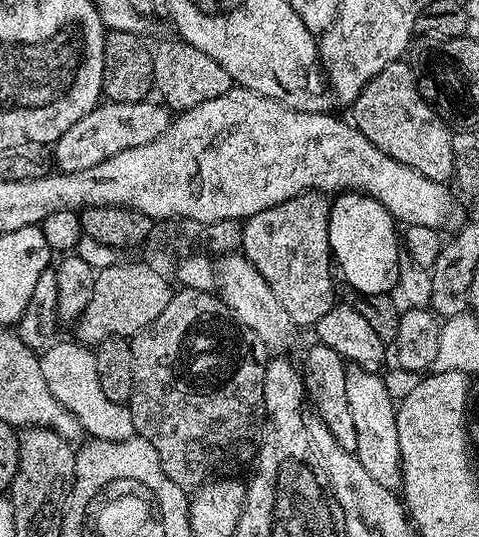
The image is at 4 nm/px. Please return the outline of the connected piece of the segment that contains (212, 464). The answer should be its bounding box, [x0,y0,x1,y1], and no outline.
[128,288,268,490]

